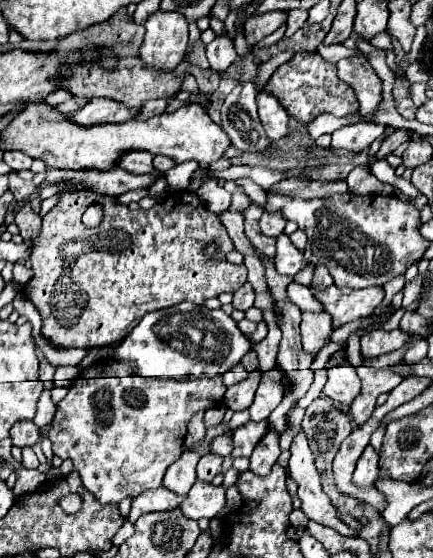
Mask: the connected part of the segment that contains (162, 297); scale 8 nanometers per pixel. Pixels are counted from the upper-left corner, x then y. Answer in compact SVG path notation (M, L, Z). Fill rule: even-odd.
M65 191L65 193L59 193L59 203L43 217L43 227L41 227L41 235L35 239L35 247L31 249L31 257L33 257L33 271L35 271L35 277L23 287L23 295L29 297L29 301L39 309L41 317L43 317L43 329L41 333L57 347L81 347L81 349L93 349L93 347L107 347L107 345L113 345L117 341L121 341L127 333L131 333L131 329L141 321L141 317L149 311L157 311L157 309L165 309L165 307L173 307L173 305L179 305L183 301L191 301L191 303L199 303L203 305L207 299L211 297L217 297L225 291L233 293L237 291L245 281L247 281L247 269L241 267L241 265L233 265L225 259L225 253L233 251L235 245L233 241L229 239L227 231L223 229L219 217L215 213L211 213L203 201L199 201L199 197L195 197L195 193L191 191L183 191L183 193L171 193L167 199L163 199L163 209L161 209L161 203L153 205L151 209L143 211L131 211L127 205L121 205L117 203L117 197L109 197L109 195L99 195L99 193L87 193L87 191ZM91 203L103 203L105 207L105 217L101 221L101 227L97 229L87 229L83 223L81 223L81 215L83 211L91 205ZM209 241L217 241L219 247L221 247L221 257L217 259L207 259L203 257L203 247L209 243Z

